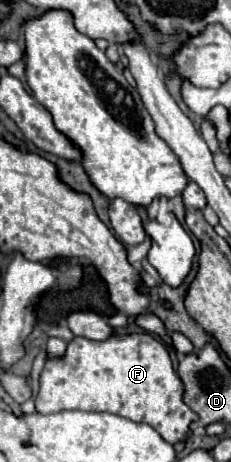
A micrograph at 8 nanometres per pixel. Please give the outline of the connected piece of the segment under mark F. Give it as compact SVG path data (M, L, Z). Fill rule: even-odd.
M112 334L106 340L94 342L84 338L72 338L64 356L48 358L40 374L40 388L36 394L36 410L40 414L52 414L60 410L84 410L84 412L110 412L124 416L132 422L150 424L166 442L186 442L190 424L196 420L184 402L184 384L176 374L170 354L162 342L150 334Z

